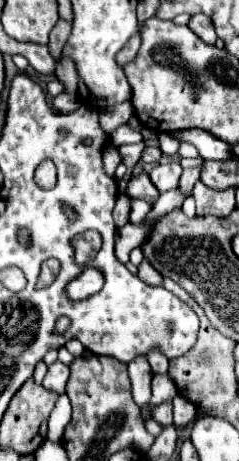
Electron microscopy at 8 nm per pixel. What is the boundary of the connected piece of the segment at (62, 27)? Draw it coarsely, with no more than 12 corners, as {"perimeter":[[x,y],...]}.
{"perimeter":[[59,18],[49,34],[49,50],[61,58],[71,22]]}

